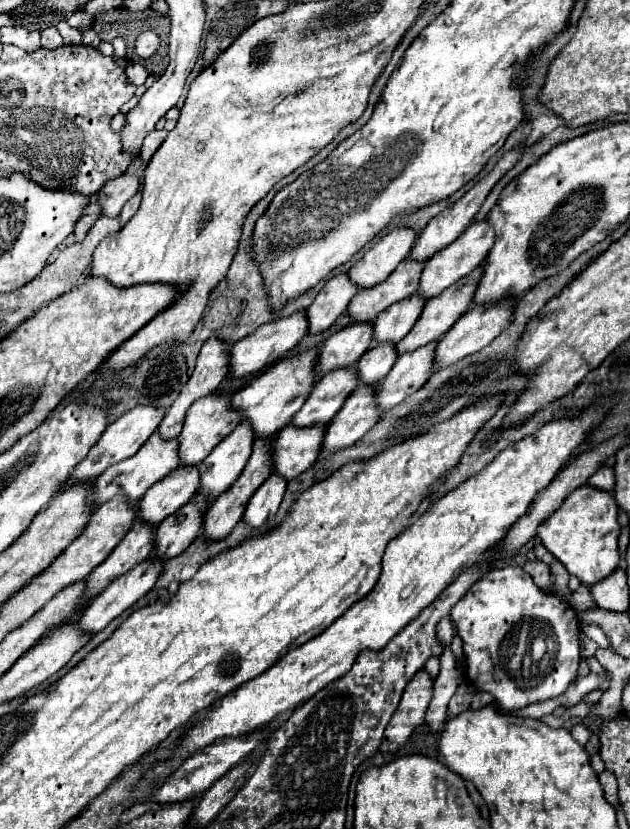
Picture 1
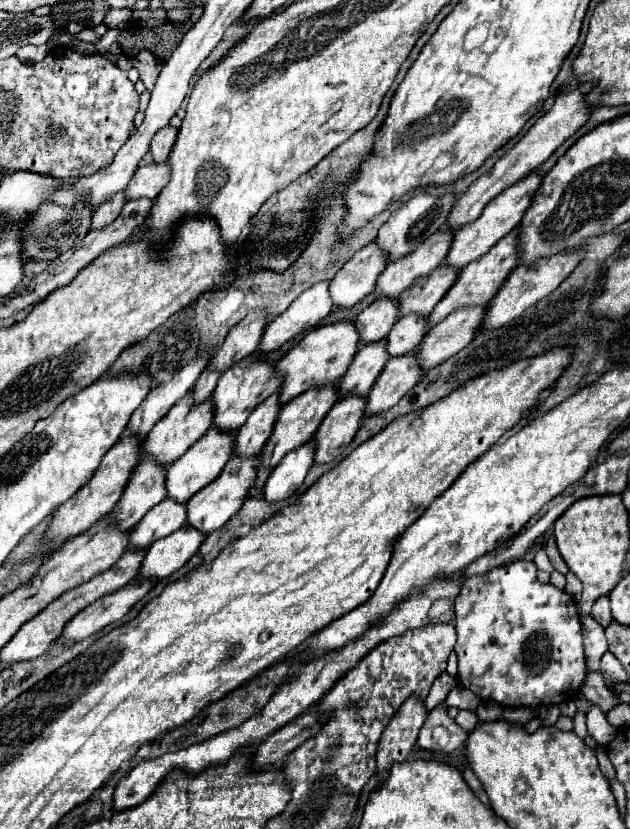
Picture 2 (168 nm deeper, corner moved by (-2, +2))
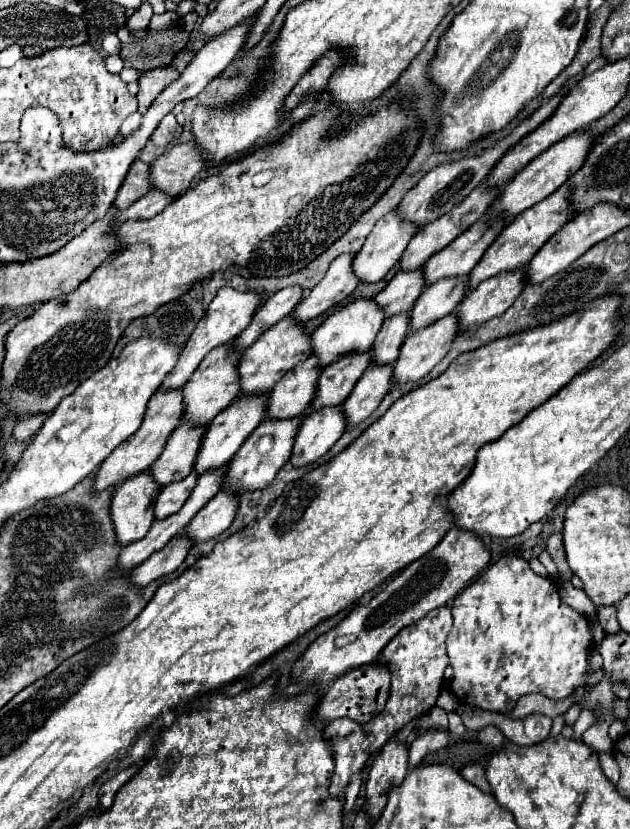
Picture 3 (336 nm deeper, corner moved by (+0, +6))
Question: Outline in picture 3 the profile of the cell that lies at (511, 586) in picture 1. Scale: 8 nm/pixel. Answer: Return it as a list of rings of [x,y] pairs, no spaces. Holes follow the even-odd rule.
[[[502,557],[484,569],[466,589],[462,589],[462,593],[458,593],[452,603],[452,617],[454,625],[446,639],[446,651],[454,669],[450,689],[470,707],[506,715],[522,695],[542,693],[548,699],[566,699],[574,689],[582,685],[594,687],[602,679],[602,671],[588,675],[590,651],[594,647],[590,623],[560,599],[552,579],[536,575],[522,557]]]

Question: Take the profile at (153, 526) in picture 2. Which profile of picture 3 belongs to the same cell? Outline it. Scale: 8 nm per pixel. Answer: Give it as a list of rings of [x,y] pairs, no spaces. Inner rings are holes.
[[[192,471],[188,477],[184,477],[182,481],[174,481],[170,485],[166,485],[154,505],[154,513],[156,519],[166,519],[172,513],[178,513],[178,509],[182,509],[182,505],[186,503],[186,499],[190,497],[194,485],[198,481],[198,473]]]

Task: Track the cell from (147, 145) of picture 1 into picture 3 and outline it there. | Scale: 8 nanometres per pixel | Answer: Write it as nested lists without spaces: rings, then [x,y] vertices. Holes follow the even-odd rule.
[[[168,113],[168,115],[160,121],[158,129],[154,131],[152,143],[158,145],[158,147],[166,147],[166,145],[176,143],[176,141],[180,139],[180,135],[182,135],[182,127],[178,125],[174,113]]]

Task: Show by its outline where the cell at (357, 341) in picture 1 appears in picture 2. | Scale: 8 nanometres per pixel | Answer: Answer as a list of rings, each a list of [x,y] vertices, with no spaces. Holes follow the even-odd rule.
[[[376,299],[372,305],[368,305],[356,319],[354,327],[360,335],[360,343],[376,343],[382,341],[388,335],[388,329],[396,323],[396,299]]]

